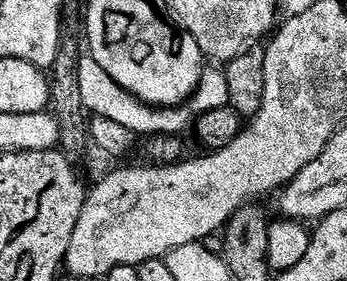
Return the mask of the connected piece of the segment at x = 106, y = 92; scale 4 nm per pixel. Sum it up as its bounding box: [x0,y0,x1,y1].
[77,55,229,139]

